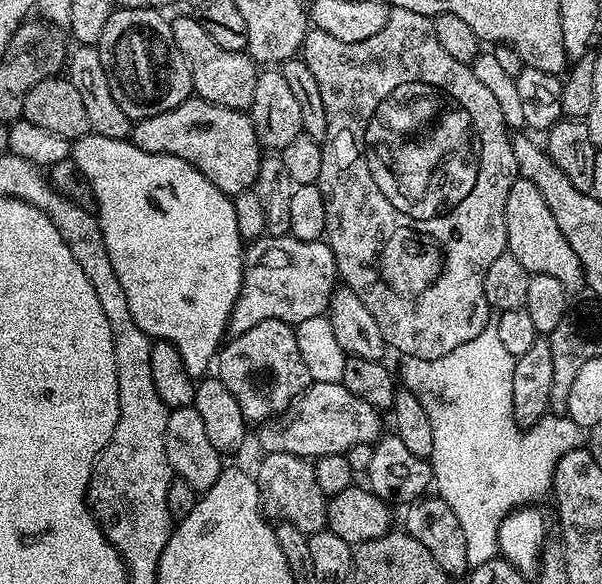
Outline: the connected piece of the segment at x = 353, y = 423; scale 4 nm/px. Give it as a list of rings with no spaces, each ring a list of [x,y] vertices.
[[[311,382],[310,386],[282,412],[257,428],[258,443],[265,454],[288,453],[299,455],[301,459],[311,461],[320,458],[321,455],[346,455],[354,446],[361,443],[373,444],[383,434],[382,419],[379,408],[368,405],[368,401],[360,401],[356,393],[348,393],[348,389],[340,383],[316,383]]]

